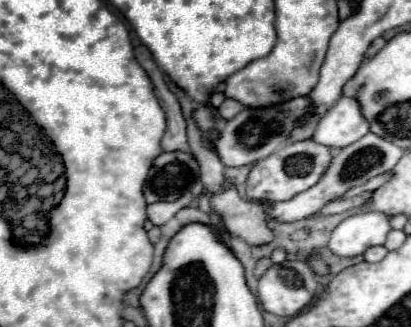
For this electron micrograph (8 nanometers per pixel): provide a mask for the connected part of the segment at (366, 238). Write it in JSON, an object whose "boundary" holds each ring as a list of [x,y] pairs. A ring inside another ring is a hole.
{"boundary":[[[357,212],[345,218],[331,234],[329,250],[341,258],[361,256],[367,248],[385,244],[389,218],[381,212]]]}

